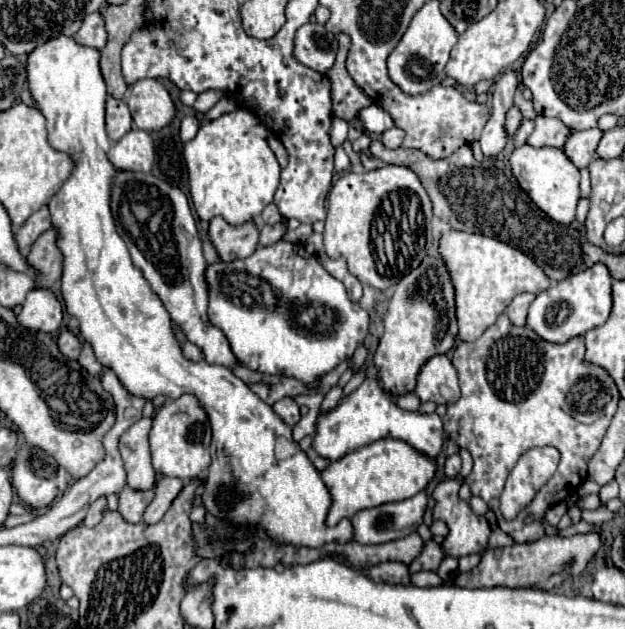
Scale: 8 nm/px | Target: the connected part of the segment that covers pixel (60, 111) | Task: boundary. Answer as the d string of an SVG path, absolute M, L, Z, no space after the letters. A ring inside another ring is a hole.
M68 36L52 38L28 56L28 88L38 104L38 110L48 122L48 142L54 150L66 152L74 160L72 174L48 202L52 226L58 232L56 244L64 256L60 292L66 312L78 318L78 334L92 346L96 360L110 368L132 396L150 400L162 394L174 400L182 394L194 394L198 398L212 424L212 464L208 468L206 490L202 494L204 506L210 514L228 518L230 522L252 522L252 526L256 524L264 530L272 530L276 538L284 538L284 542L296 542L296 546L320 546L320 542L332 542L332 538L336 538L336 542L350 542L350 520L338 522L338 526L332 528L324 526L324 518L332 500L328 498L328 490L324 490L324 482L320 482L320 474L292 440L292 428L276 416L272 406L260 400L260 396L256 396L240 378L236 378L230 368L208 364L206 360L192 362L182 354L182 346L172 330L172 318L168 310L152 290L150 282L144 278L142 270L134 266L110 212L112 182L116 172L106 156L110 150L110 140L104 128L106 84L98 62L100 50L78 46L76 40Z

